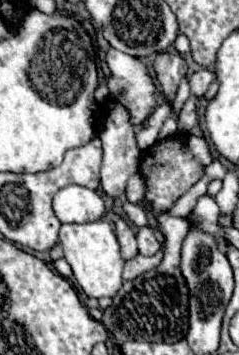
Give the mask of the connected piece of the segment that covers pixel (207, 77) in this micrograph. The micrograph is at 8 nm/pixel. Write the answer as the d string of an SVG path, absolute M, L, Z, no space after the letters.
M199 70L199 72L195 72L191 78L189 78L189 86L191 86L191 94L195 96L195 98L203 98L205 96L205 92L207 92L207 88L209 88L209 84L213 82L213 78L215 78L215 74L211 72L211 70Z

